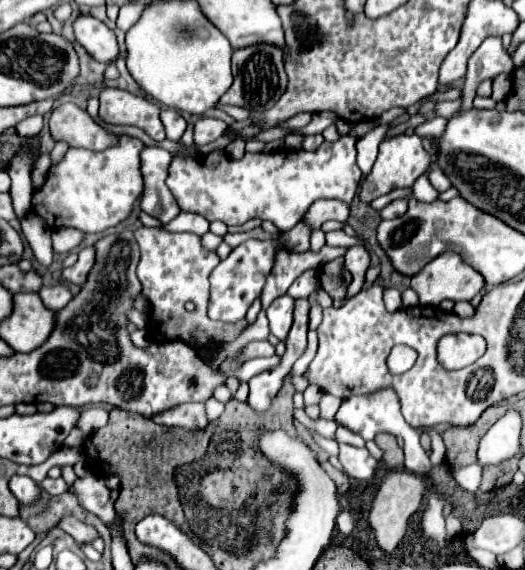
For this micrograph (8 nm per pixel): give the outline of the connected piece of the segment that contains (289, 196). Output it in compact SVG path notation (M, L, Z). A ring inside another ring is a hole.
M342 136L336 142L324 142L314 152L304 150L278 150L272 154L250 154L246 152L242 158L232 158L226 150L210 152L202 158L172 158L168 168L168 188L172 188L172 194L180 206L182 212L194 212L204 216L208 222L222 220L228 226L244 224L252 218L270 220L280 232L290 230L296 226L296 222L302 220L302 216L308 212L310 204L318 198L340 198L344 202L352 202L356 196L362 172L356 164L356 138L354 136Z

